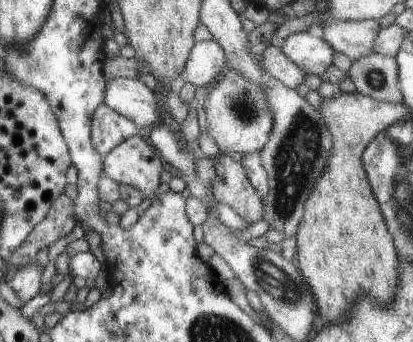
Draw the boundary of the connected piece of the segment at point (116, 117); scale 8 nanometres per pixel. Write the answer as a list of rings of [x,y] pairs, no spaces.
[[[106,104],[100,105],[93,113],[91,138],[94,149],[105,156],[128,137],[137,135],[140,128],[127,117],[116,113]]]

